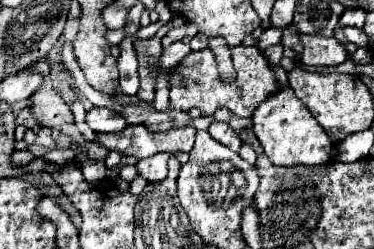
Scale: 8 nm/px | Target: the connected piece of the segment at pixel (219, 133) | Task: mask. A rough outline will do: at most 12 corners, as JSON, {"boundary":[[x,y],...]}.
{"boundary":[[213,121],[209,133],[231,151],[239,151],[241,139],[227,125]]}

